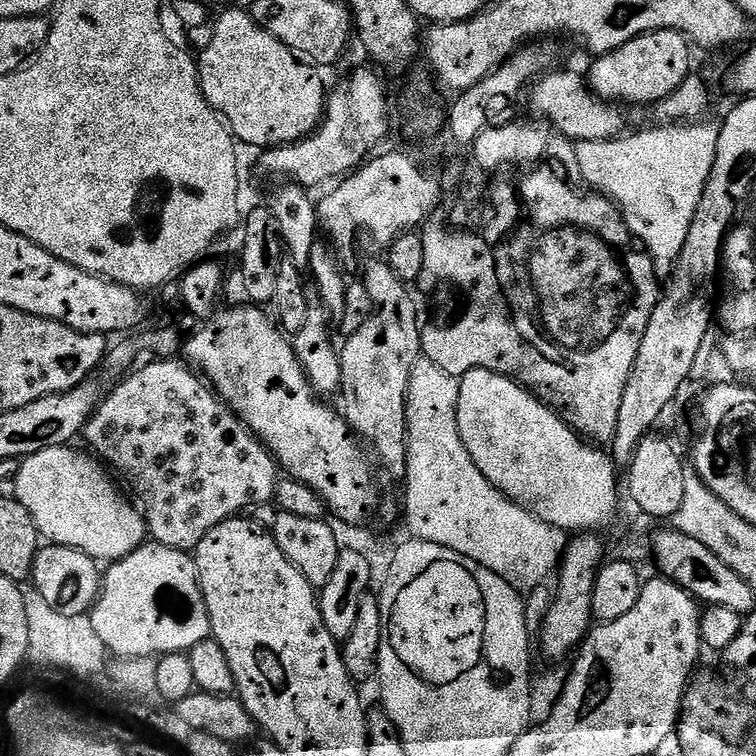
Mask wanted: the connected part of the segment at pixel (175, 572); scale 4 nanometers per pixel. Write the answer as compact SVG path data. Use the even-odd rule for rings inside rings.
M145 542L107 565L90 617L95 633L116 658L187 653L212 635L195 559L188 552L155 542Z

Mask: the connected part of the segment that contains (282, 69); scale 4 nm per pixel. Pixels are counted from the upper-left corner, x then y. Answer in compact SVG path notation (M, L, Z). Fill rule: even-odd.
M228 8L214 24L215 20L211 25L212 37L208 45L198 55L200 93L204 95L205 102L220 113L224 123L232 129L233 137L241 145L253 144L259 150L264 150L269 146L294 144L309 135L319 125L326 103L326 87L316 77L317 69L258 26L251 11Z

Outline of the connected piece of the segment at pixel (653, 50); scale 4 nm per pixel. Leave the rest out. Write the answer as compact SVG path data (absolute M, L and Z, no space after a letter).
M674 30L645 32L642 36L635 36L620 48L615 48L613 52L593 59L590 87L602 100L609 102L625 100L628 104L651 105L669 96L683 80L688 79L690 75L688 63L692 60L688 48L690 49L690 42L681 32Z

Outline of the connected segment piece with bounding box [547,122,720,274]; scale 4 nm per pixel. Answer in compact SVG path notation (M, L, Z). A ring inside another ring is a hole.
M668 122L637 136L575 143L556 134L548 145L547 159L556 160L555 171L561 174L572 177L580 172L589 189L607 196L620 209L633 237L651 256L657 273L668 274L686 244L694 210L702 202L702 190L706 190L710 166L714 166L720 130L715 123L700 123L704 122Z

